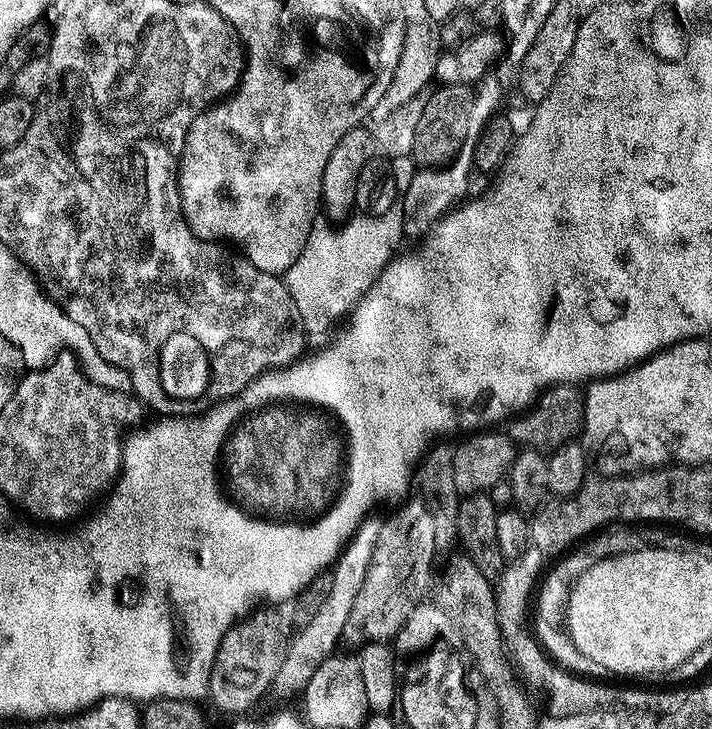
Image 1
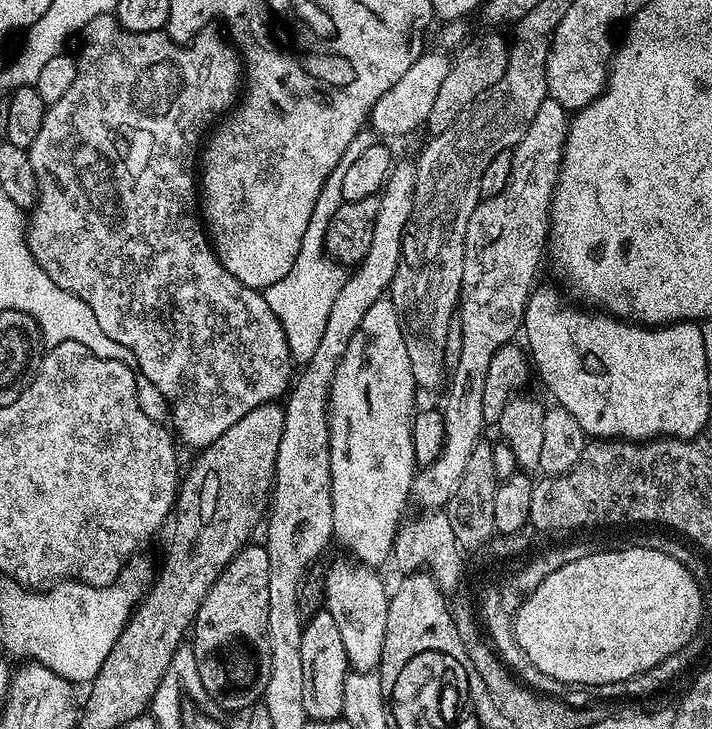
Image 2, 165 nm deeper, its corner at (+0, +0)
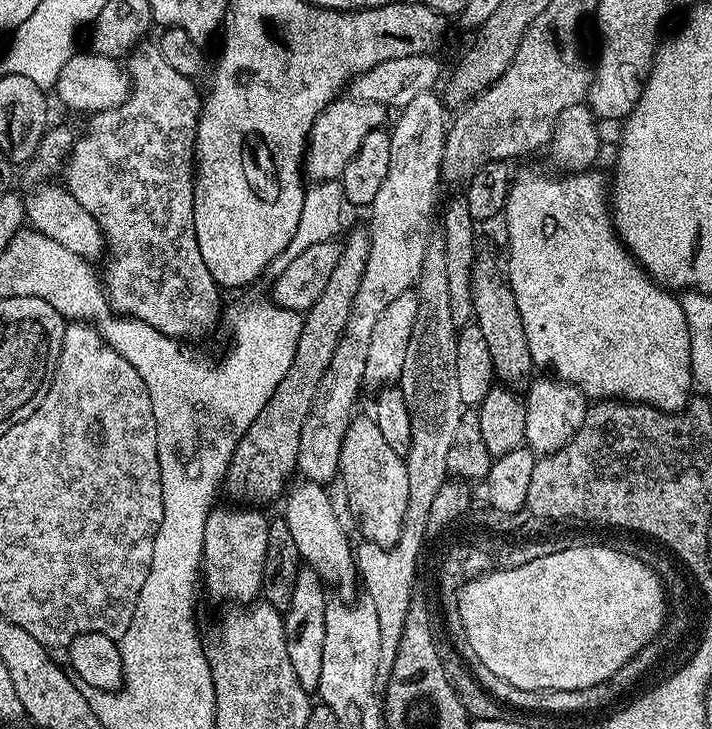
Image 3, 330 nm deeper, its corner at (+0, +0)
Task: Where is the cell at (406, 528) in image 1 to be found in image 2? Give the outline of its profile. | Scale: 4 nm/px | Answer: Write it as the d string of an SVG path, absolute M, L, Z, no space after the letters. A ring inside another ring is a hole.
M547 99L542 102L542 106L538 106L538 114L534 114L534 122L530 122L530 130L526 130L526 134L522 138L522 142L518 142L515 148L511 149L512 165L510 166L510 182L506 182L506 188L502 190L502 194L494 194L487 198L481 199L480 204L474 210L474 214L470 214L470 222L466 226L466 242L464 243L464 261L462 262L462 286L460 287L460 302L458 305L458 315L462 322L462 355L459 359L457 369L450 372L450 379L447 381L448 401L444 404L444 420L442 419L442 443L440 453L436 455L433 464L421 467L417 471L416 476L412 479L411 499L420 503L424 510L440 510L450 502L450 498L454 494L454 490L458 490L458 482L462 482L462 474L466 470L466 458L470 458L470 454L474 450L474 446L481 443L480 436L486 428L486 421L482 418L482 393L486 387L486 370L490 370L490 358L494 358L496 351L504 344L513 343L517 339L518 333L521 331L524 322L524 311L528 305L528 298L534 291L534 283L532 279L536 276L536 271L540 268L540 259L545 259L546 243L550 238L550 213L552 210L552 195L555 194L560 182L560 163L566 155L566 145L568 143L568 126L570 123L570 113L554 99Z

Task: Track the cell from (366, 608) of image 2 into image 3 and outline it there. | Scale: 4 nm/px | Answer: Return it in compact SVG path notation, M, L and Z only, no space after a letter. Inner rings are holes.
M299 482L287 493L288 501L284 504L282 518L294 538L294 546L298 546L301 561L313 568L320 575L325 585L340 588L341 597L348 598L352 587L357 587L356 558L353 541L348 541L344 528L340 525L340 516L332 505L330 497L324 493L321 485L311 482Z

